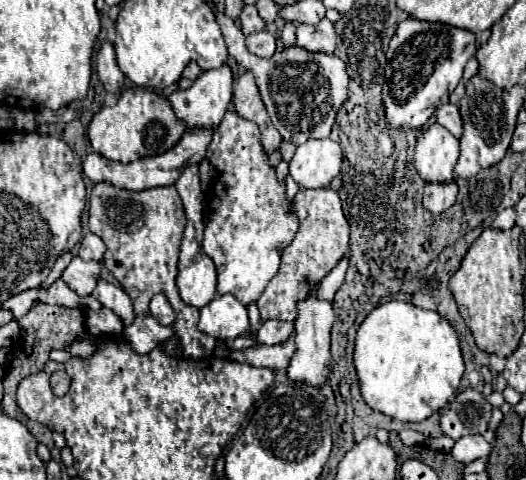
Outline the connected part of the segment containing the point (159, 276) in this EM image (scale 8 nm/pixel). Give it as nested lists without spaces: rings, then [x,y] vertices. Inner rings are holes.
[[[102,182],[92,188],[88,212],[90,212],[88,220],[90,232],[98,234],[106,244],[106,254],[102,262],[108,268],[108,272],[120,282],[124,292],[130,296],[134,304],[134,314],[144,316],[149,309],[151,298],[164,292],[176,312],[174,332],[182,342],[184,356],[196,360],[212,356],[216,340],[208,338],[208,334],[198,330],[196,326],[198,310],[194,306],[184,304],[176,288],[176,272],[178,272],[176,264],[178,264],[182,232],[186,228],[186,214],[176,188],[164,186],[142,192],[130,192]]]

